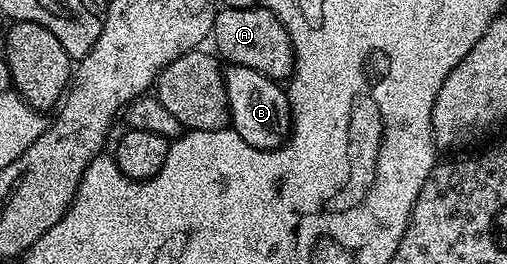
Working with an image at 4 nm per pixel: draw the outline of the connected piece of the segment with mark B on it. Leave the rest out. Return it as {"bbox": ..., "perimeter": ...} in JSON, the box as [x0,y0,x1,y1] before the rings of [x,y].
{"bbox":[223,64,291,150],"perimeter":[[[240,64],[230,65],[223,73],[223,81],[231,111],[230,127],[235,129],[237,135],[245,138],[249,146],[264,150],[280,148],[287,143],[287,137],[291,134],[291,103],[287,101],[282,83]]]}

